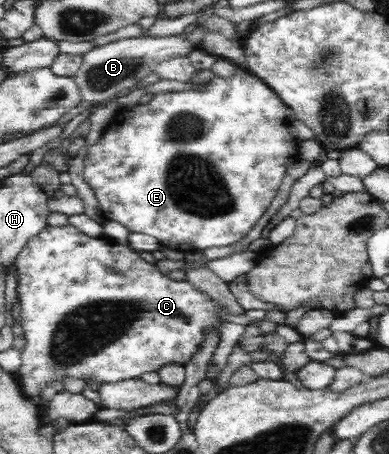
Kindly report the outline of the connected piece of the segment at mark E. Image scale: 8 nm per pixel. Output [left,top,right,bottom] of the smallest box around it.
[84,64,299,253]

